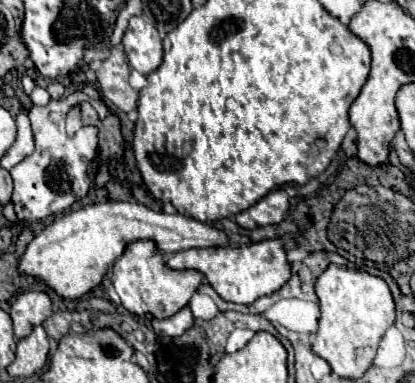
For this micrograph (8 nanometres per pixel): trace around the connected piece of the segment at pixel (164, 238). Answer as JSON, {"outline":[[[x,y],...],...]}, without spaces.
{"outline":[[[104,202],[56,216],[54,222],[38,232],[26,246],[20,268],[28,276],[38,276],[40,280],[44,280],[62,298],[76,300],[102,282],[106,268],[112,266],[114,260],[122,254],[124,246],[134,240],[154,240],[162,254],[228,244],[224,232],[194,218],[186,218],[182,214],[154,212],[134,202]]]}

